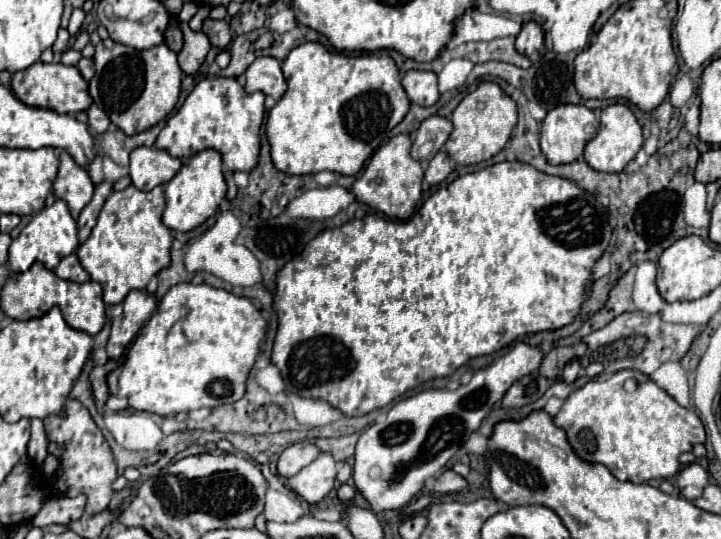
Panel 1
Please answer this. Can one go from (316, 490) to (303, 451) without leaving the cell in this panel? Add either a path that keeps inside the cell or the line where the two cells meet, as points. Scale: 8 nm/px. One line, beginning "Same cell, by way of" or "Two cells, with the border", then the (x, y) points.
Two cells, with the border (285, 481), (295, 476), (304, 466), (308, 466), (310, 462), (316, 460), (321, 452)

